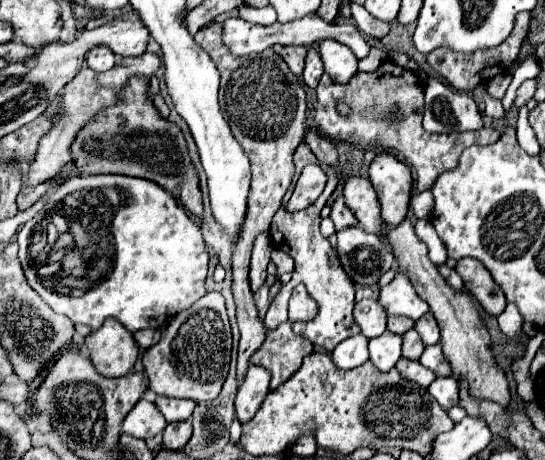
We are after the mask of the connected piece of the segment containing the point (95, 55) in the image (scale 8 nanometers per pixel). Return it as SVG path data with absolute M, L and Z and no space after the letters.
M97 46L87 54L87 66L95 72L105 72L115 66L115 54L107 50L107 46Z

